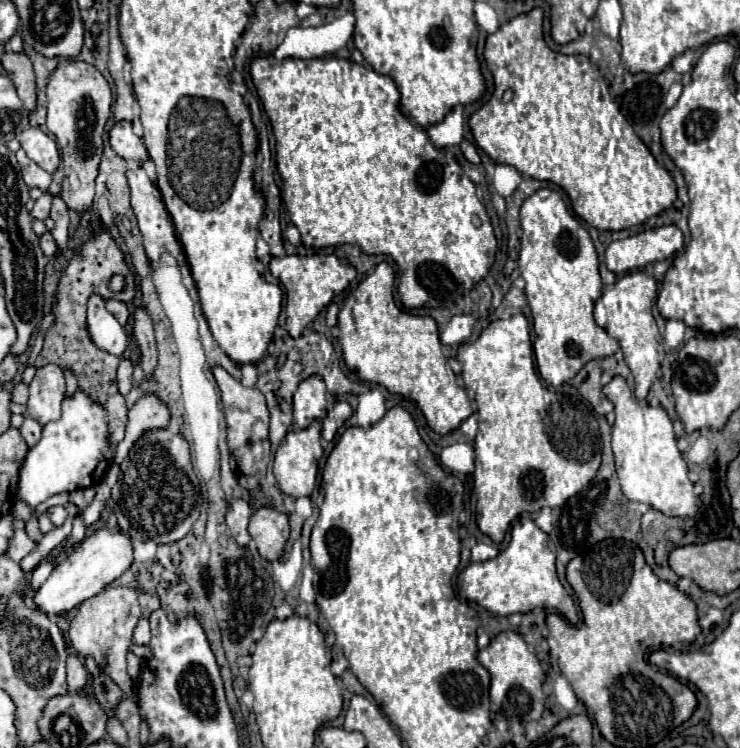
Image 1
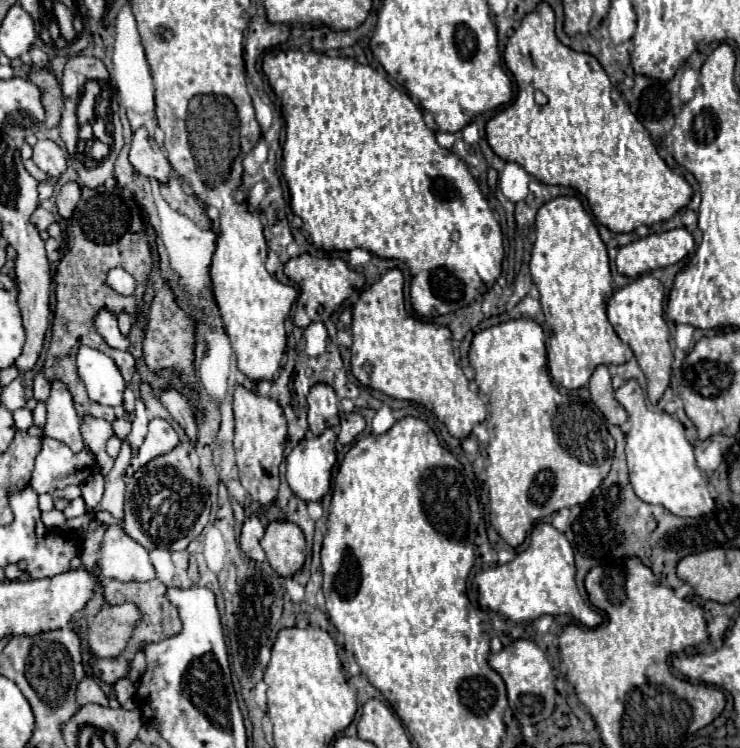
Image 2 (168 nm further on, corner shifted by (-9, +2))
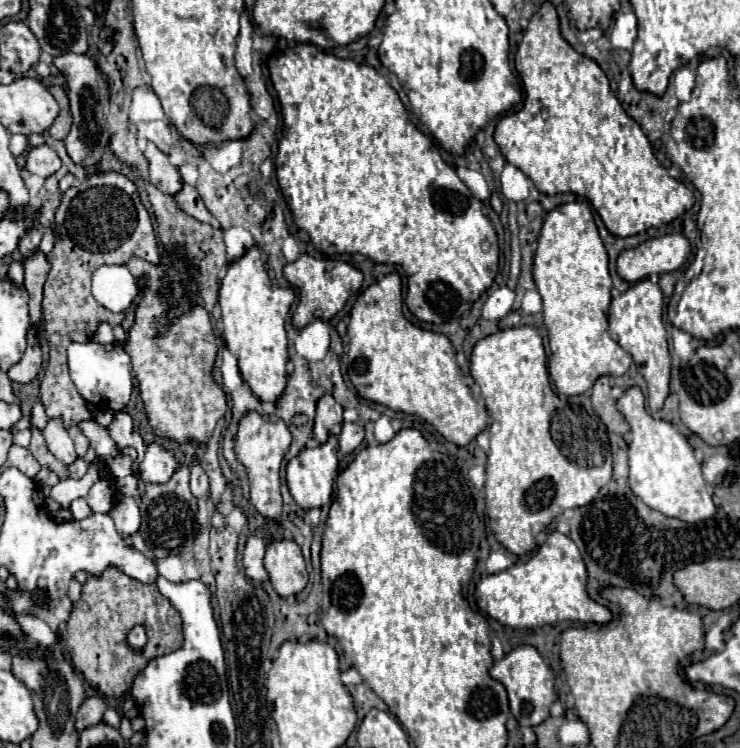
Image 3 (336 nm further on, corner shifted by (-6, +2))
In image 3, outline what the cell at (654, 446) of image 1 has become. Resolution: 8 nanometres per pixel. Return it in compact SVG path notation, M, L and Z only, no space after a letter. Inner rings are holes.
M629 387L617 401L617 409L631 425L629 443L629 487L651 509L681 519L685 523L703 521L715 515L715 503L707 491L701 465L683 433L665 419L653 419L645 411L645 399L639 387Z

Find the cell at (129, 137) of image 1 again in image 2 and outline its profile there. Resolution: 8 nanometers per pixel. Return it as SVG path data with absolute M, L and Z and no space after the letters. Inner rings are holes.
M142 127L132 137L132 149L130 149L130 163L134 169L158 183L168 183L172 165L168 163L162 147L156 145L156 141L148 135L148 131Z

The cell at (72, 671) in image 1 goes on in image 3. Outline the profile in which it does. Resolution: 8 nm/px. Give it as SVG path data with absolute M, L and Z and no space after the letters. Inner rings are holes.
M99 695L87 697L87 699L81 703L81 707L79 707L77 715L75 715L75 719L77 719L77 721L75 721L77 731L81 731L81 727L89 727L89 725L93 725L93 723L101 723L105 709L107 709L107 705L105 705L105 701L103 701Z

